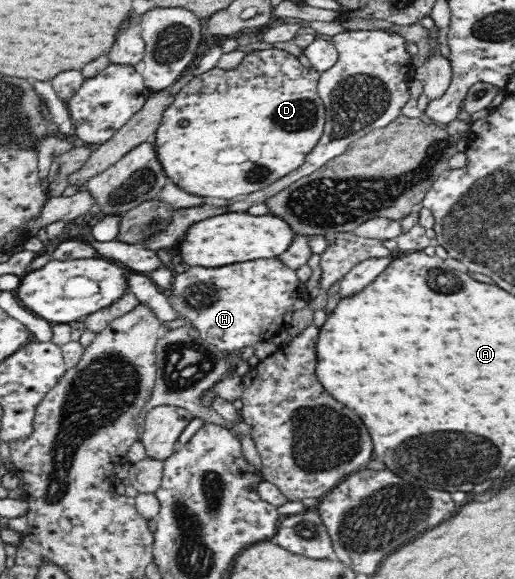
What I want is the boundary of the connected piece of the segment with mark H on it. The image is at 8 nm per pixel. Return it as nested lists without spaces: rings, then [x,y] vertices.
[[[277,258],[253,259],[217,269],[190,267],[183,273],[175,273],[165,297],[177,314],[175,319],[185,321],[183,326],[193,328],[207,343],[226,353],[249,347],[259,341],[269,341],[275,333],[287,330],[293,313],[303,309],[310,300],[306,295],[304,282],[299,279],[296,270],[287,267]]]

